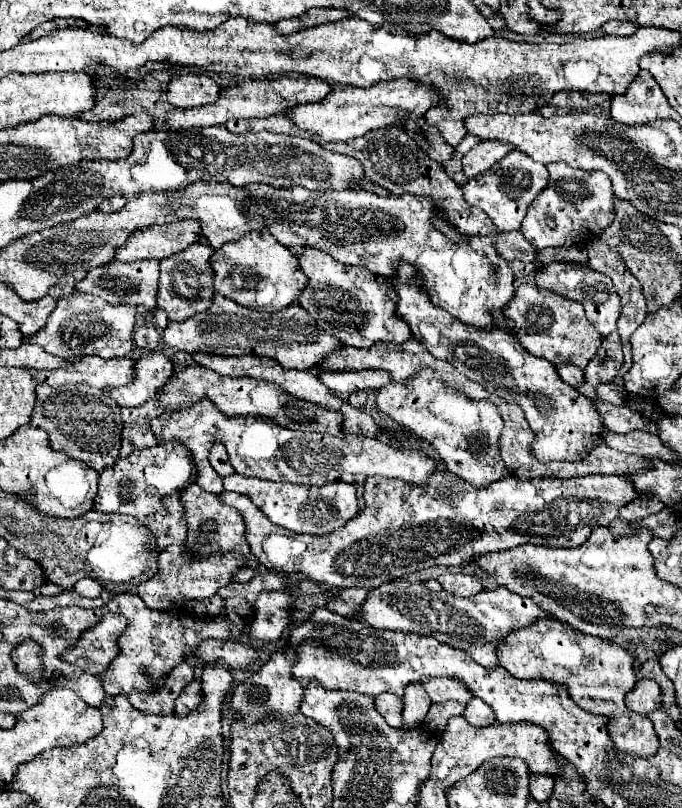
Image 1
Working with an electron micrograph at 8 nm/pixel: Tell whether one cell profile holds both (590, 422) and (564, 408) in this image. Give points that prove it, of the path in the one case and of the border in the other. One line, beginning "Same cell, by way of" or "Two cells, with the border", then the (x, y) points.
Same cell, by way of (577, 418)

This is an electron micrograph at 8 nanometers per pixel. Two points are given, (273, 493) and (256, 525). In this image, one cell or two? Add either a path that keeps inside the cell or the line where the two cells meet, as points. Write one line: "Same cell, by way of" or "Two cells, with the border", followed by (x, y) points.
Two cells, with the border (226, 491), (238, 492), (248, 496), (251, 502), (273, 524), (282, 526), (297, 534), (327, 535), (335, 530), (342, 529), (348, 522)

